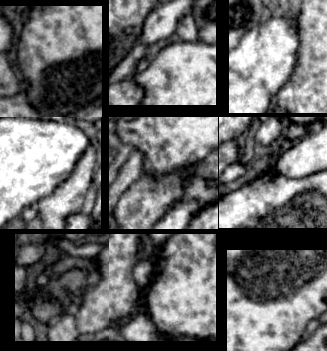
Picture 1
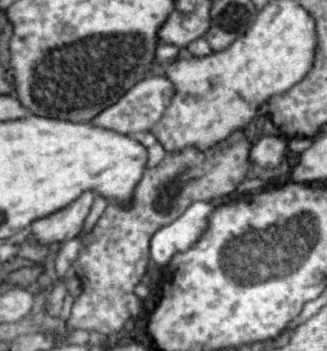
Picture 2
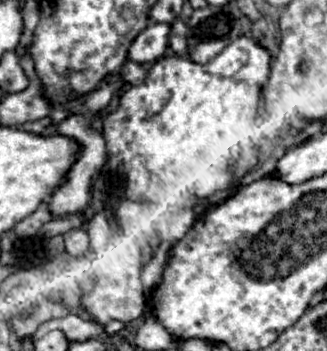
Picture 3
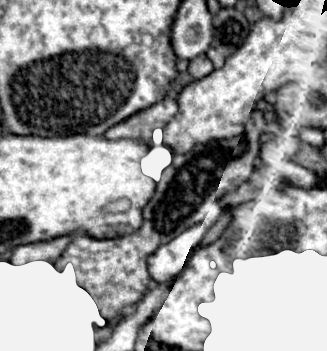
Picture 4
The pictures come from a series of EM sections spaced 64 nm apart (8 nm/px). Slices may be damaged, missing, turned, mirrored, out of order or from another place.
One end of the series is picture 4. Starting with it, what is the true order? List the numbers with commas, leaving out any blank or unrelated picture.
4, 2, 1, 3

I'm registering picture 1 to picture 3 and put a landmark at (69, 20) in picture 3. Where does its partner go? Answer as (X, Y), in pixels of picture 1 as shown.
(66, 23)

